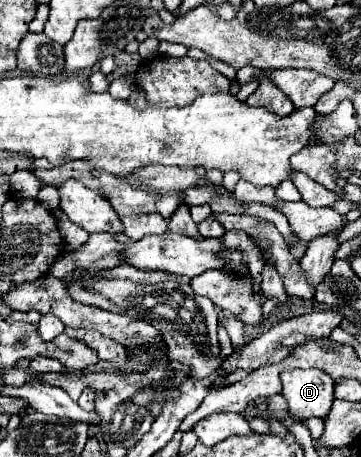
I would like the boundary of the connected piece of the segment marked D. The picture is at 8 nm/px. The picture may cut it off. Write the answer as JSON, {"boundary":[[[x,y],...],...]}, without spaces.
{"boundary":[[[319,368],[289,370],[281,376],[283,398],[287,400],[289,414],[295,422],[309,418],[325,418],[333,402],[333,378]]]}

